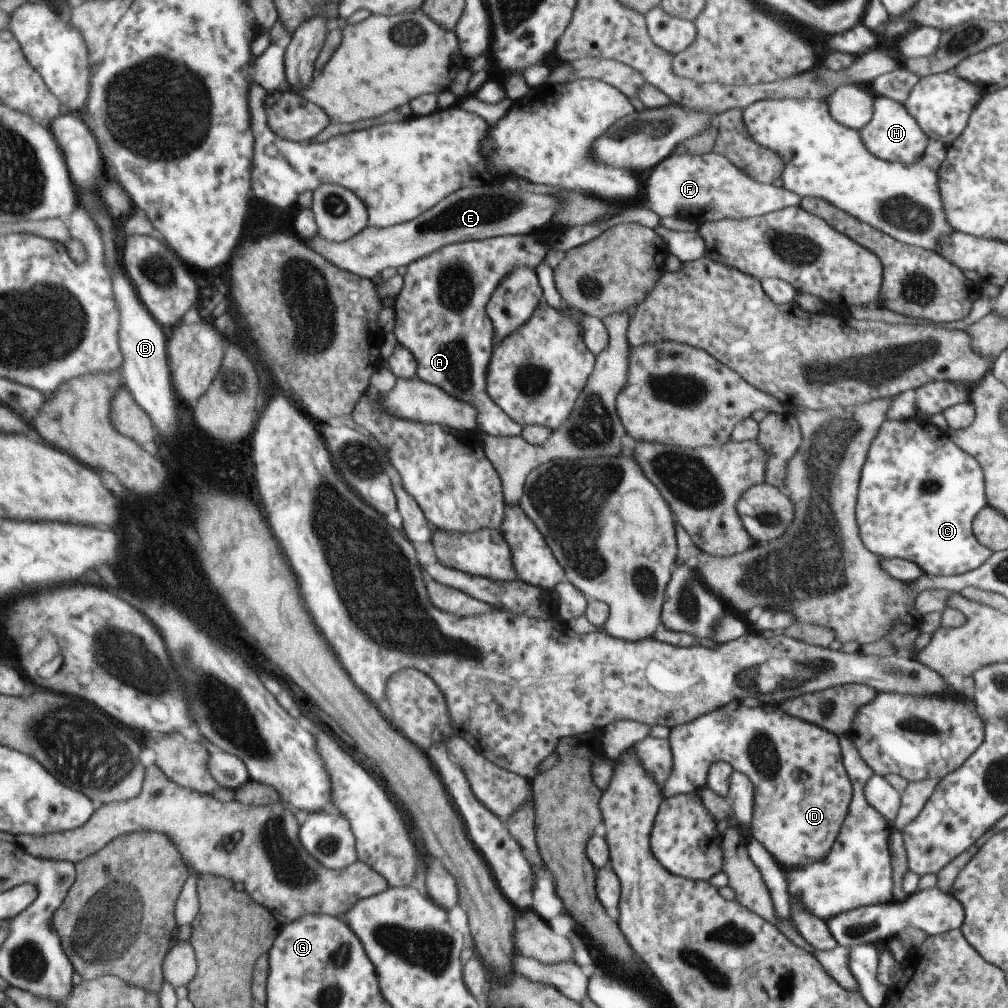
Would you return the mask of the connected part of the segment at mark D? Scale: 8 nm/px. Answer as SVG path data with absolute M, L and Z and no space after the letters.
M737 700L671 728L668 740L673 753L673 767L663 785L663 796L695 793L696 789L705 786L706 775L713 763L726 762L734 772L744 774L751 781L754 801L750 836L766 848L781 868L802 869L826 858L836 842L853 794L851 779L842 763L841 741L834 733L793 718L778 706L759 705L749 709Z

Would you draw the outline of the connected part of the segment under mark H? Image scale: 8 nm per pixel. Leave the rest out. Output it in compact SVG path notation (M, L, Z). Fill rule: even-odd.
M873 97L872 120L858 129L863 144L876 157L886 161L910 163L921 158L929 142L926 133L919 128L914 117L898 101L887 97Z

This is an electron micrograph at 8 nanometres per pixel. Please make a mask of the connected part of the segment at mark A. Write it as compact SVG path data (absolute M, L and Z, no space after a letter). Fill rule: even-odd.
M534 232L515 236L494 236L493 239L470 240L469 242L451 243L449 246L438 248L429 254L420 256L417 260L406 264L406 272L402 276L402 287L392 302L394 310L394 327L392 333L399 345L410 350L416 360L416 374L421 380L438 386L448 395L459 400L473 403L476 410L476 424L481 426L484 433L494 437L508 437L519 435L522 425L512 421L502 408L490 399L486 393L486 368L489 366L490 354L493 351L494 330L486 313L486 304L491 292L503 279L511 267L527 265L534 268L544 260L549 246L535 237ZM399 298L411 298L411 308L401 324L399 320ZM427 314L427 324L417 322Z

